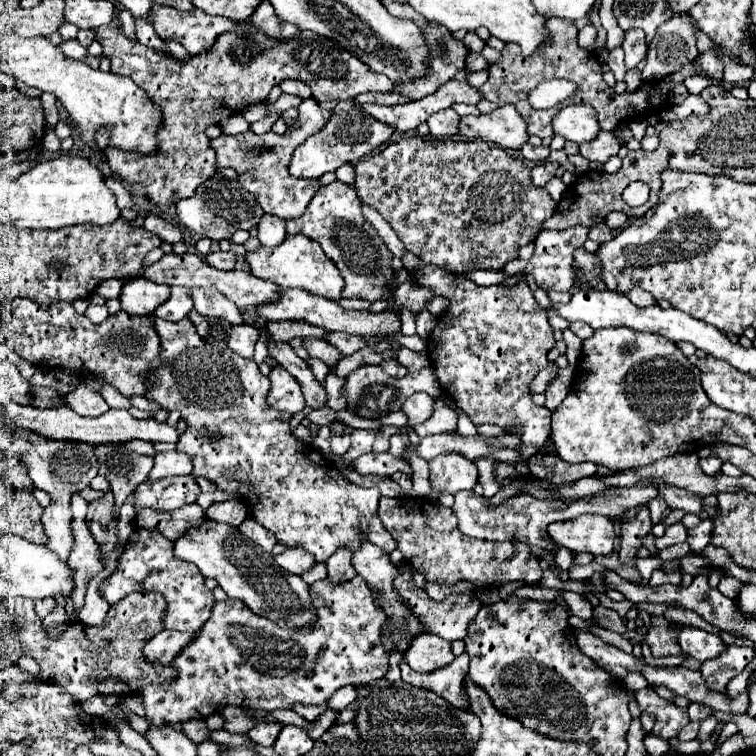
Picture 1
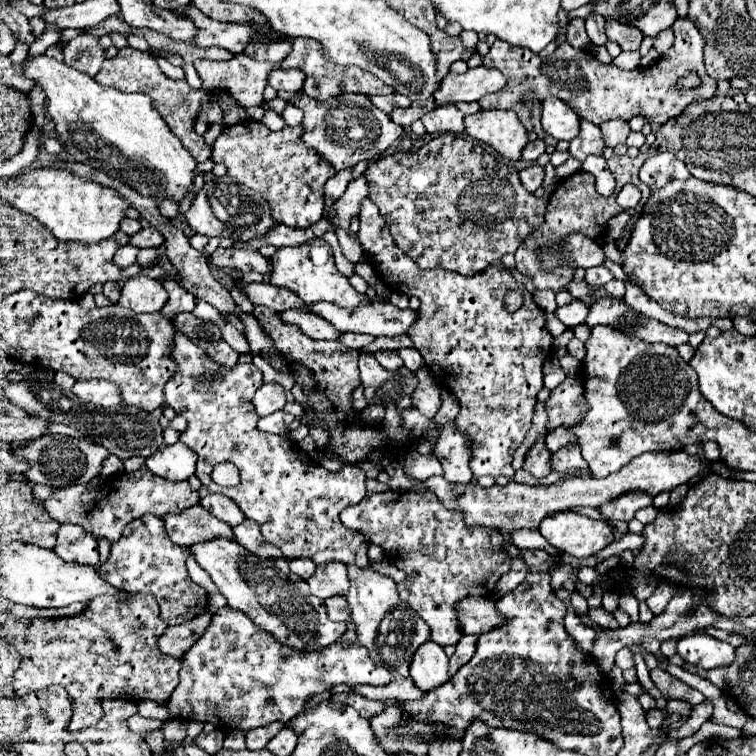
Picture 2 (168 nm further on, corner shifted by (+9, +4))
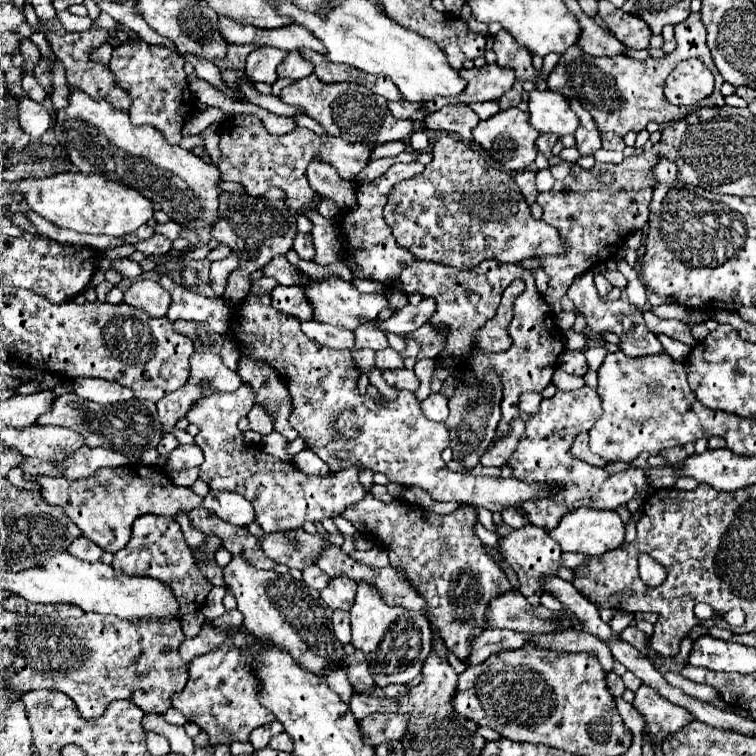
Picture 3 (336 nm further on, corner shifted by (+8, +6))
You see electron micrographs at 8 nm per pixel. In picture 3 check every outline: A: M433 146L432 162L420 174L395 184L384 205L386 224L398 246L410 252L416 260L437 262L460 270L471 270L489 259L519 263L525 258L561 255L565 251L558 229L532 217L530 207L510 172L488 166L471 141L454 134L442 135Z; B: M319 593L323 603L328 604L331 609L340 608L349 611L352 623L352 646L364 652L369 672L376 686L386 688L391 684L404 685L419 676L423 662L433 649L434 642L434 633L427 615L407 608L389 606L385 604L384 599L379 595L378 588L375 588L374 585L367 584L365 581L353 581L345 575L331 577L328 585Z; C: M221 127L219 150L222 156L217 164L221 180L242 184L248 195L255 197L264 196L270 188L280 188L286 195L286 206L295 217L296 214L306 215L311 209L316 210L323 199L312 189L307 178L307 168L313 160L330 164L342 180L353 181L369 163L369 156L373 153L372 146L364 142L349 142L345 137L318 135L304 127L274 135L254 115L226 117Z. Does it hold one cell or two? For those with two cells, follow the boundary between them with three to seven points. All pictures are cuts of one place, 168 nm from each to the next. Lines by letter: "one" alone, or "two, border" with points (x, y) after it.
A: one
B: two, border (357, 581), (356, 591), (353, 601), (348, 608), (349, 610)
C: one

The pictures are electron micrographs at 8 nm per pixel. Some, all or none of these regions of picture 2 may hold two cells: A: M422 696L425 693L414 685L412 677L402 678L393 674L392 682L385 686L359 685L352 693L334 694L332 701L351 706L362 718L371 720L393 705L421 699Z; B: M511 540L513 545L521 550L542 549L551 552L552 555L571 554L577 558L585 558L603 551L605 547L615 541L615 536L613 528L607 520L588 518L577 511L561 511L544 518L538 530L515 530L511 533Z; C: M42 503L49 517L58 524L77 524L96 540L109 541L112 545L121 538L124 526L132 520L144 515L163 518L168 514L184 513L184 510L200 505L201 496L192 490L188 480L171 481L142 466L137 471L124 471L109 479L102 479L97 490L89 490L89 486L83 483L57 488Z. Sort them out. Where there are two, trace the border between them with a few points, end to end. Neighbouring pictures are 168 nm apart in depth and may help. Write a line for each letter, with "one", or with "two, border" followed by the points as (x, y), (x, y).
A: two, border (353, 692), (358, 692), (372, 699), (392, 698), (397, 703)
B: two, border (538, 530), (551, 546), (562, 553)
C: one

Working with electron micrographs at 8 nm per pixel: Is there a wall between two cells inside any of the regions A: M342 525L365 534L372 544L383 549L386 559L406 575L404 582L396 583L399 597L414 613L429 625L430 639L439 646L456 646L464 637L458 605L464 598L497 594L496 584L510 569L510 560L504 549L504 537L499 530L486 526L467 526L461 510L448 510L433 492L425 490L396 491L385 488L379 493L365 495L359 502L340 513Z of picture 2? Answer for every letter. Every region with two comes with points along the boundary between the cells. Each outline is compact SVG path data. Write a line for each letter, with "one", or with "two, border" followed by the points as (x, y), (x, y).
A: one

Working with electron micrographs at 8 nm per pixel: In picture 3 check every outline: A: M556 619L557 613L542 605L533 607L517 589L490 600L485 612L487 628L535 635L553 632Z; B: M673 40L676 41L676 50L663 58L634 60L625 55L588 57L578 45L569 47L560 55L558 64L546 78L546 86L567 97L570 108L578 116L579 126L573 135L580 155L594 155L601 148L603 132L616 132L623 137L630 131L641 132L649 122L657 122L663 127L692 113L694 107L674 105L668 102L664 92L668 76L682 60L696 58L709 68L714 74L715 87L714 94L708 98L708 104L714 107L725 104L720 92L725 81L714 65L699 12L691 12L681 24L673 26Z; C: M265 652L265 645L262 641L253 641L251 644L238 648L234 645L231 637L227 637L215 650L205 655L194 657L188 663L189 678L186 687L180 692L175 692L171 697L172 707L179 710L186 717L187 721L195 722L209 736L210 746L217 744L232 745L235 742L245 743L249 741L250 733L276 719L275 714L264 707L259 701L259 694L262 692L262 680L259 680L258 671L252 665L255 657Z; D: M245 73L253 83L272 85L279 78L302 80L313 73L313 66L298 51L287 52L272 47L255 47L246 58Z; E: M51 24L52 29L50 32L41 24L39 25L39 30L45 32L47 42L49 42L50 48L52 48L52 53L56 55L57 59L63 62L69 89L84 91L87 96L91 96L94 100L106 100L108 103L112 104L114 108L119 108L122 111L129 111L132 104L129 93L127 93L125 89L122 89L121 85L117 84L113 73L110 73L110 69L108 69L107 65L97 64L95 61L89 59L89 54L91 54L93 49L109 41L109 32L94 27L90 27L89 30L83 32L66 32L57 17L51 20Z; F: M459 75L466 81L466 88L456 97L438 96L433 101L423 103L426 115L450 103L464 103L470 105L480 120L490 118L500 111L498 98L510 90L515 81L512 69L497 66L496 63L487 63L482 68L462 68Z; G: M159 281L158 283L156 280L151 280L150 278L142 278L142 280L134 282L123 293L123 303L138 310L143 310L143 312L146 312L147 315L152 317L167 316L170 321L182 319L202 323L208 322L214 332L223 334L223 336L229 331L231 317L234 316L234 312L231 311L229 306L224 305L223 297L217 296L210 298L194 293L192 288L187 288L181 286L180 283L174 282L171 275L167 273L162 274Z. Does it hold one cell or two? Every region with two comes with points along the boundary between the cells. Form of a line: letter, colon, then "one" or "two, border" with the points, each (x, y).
A: one
B: two, border (569, 99), (576, 98), (579, 101), (591, 115), (600, 133)
C: one
D: two, border (289, 52), (276, 68), (276, 73), (279, 77)
E: one
F: two, border (496, 101), (485, 100), (468, 104)
G: two, border (159, 282), (170, 297), (165, 315)

